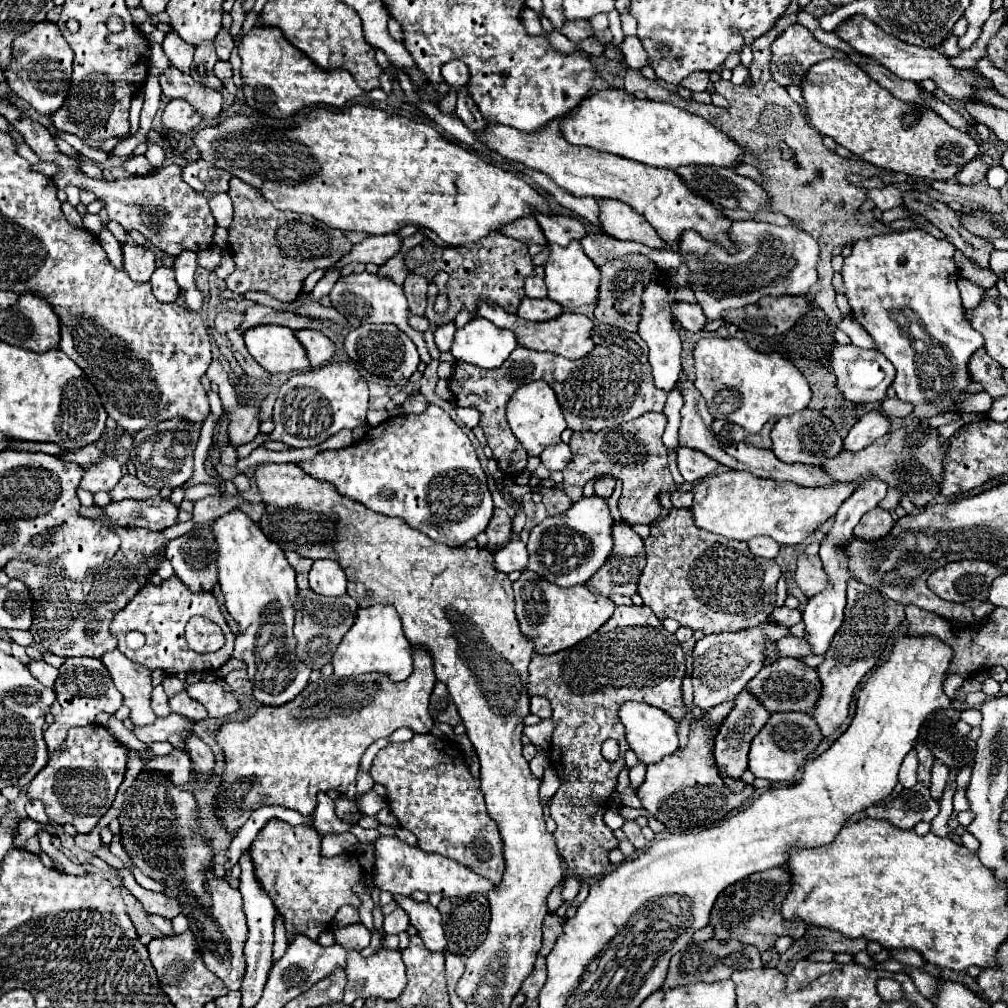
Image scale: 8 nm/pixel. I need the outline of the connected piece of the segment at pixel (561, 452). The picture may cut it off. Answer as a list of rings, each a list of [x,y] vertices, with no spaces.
[[[559,442],[555,446],[549,446],[543,450],[543,454],[539,456],[541,462],[549,468],[549,470],[563,470],[567,466],[567,462],[571,460],[571,450],[569,444]]]

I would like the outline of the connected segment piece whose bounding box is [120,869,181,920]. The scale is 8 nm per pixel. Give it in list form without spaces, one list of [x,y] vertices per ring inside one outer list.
[[[121,870],[123,882],[128,890],[131,890],[131,894],[135,894],[143,906],[151,912],[151,914],[157,914],[157,916],[163,916],[167,920],[173,920],[179,912],[181,912],[181,906],[179,906],[179,900],[175,898],[169,898],[165,894],[157,894],[157,892],[149,892],[135,881],[132,874],[127,870]]]

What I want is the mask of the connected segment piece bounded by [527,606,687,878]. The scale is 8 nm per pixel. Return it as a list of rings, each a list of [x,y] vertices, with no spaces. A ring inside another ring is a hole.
[[[617,606],[609,622],[605,622],[597,632],[589,638],[581,640],[573,648],[561,650],[551,656],[533,654],[529,662],[529,696],[543,696],[551,702],[553,720],[557,724],[553,740],[551,740],[551,766],[557,770],[561,778],[561,786],[551,798],[551,818],[557,822],[557,830],[553,832],[557,840],[557,848],[561,858],[567,862],[569,870],[579,878],[601,876],[609,866],[609,850],[613,850],[619,840],[613,836],[603,822],[603,814],[607,810],[609,794],[617,786],[617,776],[625,768],[625,752],[629,750],[625,740],[625,726],[619,724],[619,706],[627,700],[637,700],[667,712],[675,722],[681,722],[687,716],[687,708],[683,704],[683,678],[685,678],[685,654],[681,642],[675,634],[663,628],[663,622],[653,614],[647,606]],[[613,738],[619,742],[619,760],[607,762],[601,756],[601,744]]]

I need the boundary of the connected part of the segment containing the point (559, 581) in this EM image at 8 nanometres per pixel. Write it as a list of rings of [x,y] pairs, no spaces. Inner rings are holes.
[[[599,496],[581,498],[565,514],[545,518],[531,530],[527,540],[529,562],[525,570],[535,572],[543,580],[547,578],[547,582],[553,582],[561,588],[585,584],[611,554],[613,548],[611,526],[613,518],[605,498]]]

